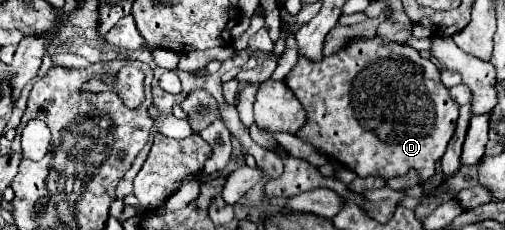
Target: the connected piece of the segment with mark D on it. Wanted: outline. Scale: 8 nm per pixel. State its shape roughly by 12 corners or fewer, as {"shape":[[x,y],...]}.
{"shape":[[355,39],[285,83],[359,177],[431,179],[459,119],[417,49]]}

